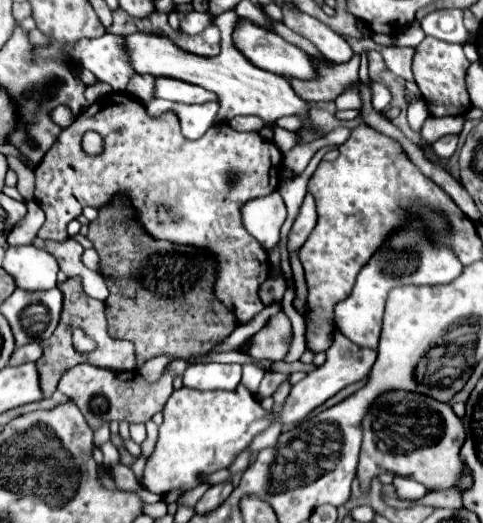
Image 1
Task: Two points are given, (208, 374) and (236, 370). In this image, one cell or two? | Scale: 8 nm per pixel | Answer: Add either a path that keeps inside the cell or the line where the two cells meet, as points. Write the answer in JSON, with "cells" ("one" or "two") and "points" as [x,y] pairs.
{"cells":"one","points":[[231,381]]}

